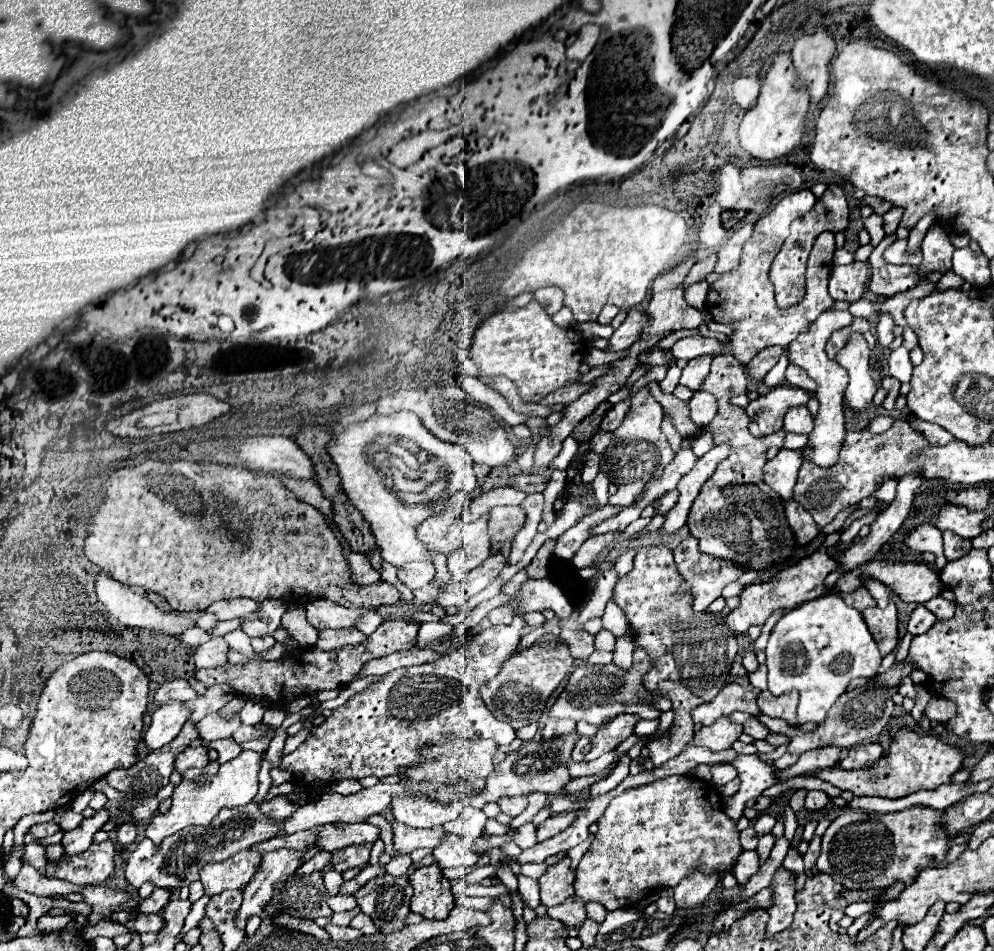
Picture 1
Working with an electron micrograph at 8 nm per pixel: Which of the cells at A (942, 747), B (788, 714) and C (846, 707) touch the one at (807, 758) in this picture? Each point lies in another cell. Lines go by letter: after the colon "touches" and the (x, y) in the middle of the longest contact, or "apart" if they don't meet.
A: touches (820, 769)
B: apart
C: touches (806, 751)

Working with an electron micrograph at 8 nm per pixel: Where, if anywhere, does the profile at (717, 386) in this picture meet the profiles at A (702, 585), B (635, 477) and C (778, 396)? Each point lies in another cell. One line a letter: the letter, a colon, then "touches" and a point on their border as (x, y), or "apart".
A: touches (717, 556)
B: touches (655, 399)
C: touches (756, 435)

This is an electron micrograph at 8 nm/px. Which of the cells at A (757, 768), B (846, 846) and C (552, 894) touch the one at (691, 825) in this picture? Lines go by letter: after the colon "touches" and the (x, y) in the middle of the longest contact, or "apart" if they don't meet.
A: touches (725, 812)
B: apart
C: touches (569, 896)

